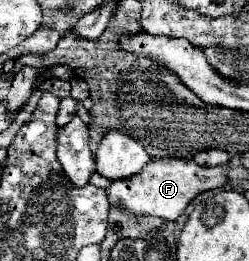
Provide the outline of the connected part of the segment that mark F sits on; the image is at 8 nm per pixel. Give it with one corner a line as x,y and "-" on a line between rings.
181,158
151,160
141,172
113,182
107,188
107,196
111,204
123,206
133,214
149,214
159,216
163,220
177,220
197,194
205,190
223,188
229,182
229,170
231,170
229,164
205,168
195,164
193,160
181,160

